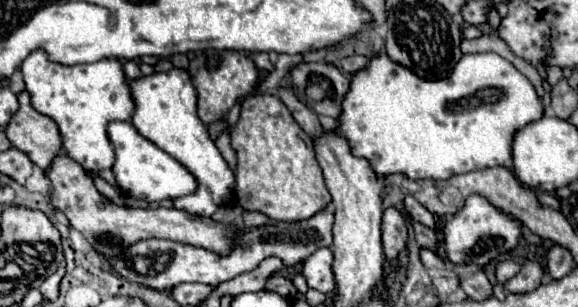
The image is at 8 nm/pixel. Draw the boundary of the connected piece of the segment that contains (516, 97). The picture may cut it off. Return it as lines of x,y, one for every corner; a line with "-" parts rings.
466,54
448,78
436,82
418,78
388,56
376,56
366,68
352,76
350,92
342,104
338,134
348,138
352,152
366,158
378,176
402,172
410,180
448,180
472,170
508,166
512,160
514,134
542,116
544,104
538,98
534,84
498,54

